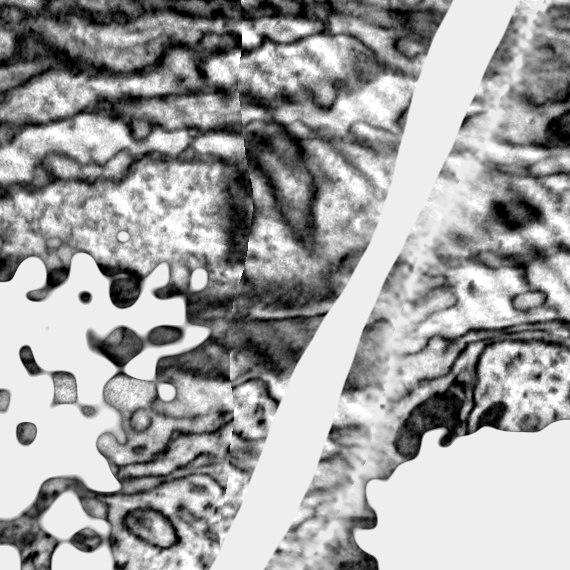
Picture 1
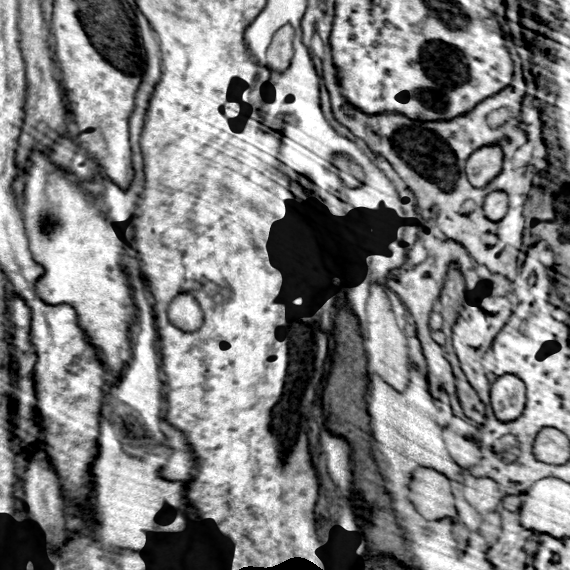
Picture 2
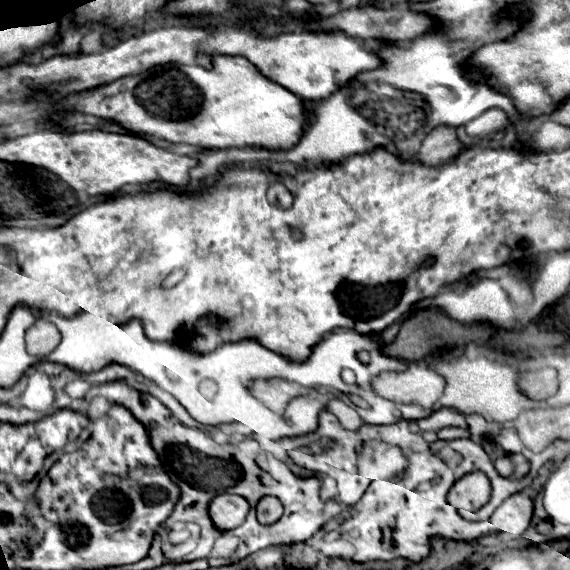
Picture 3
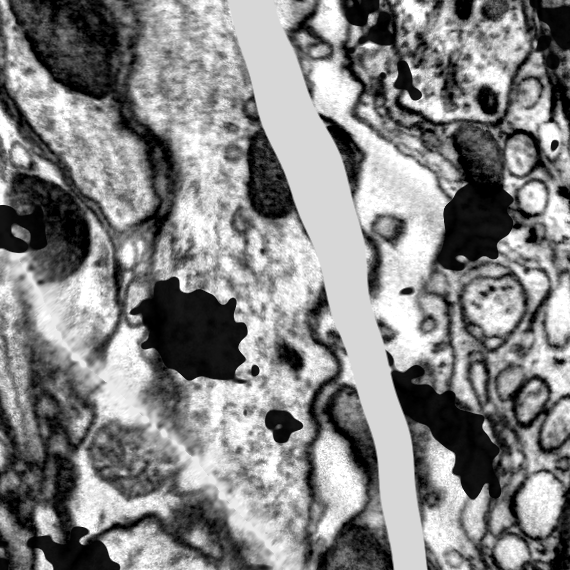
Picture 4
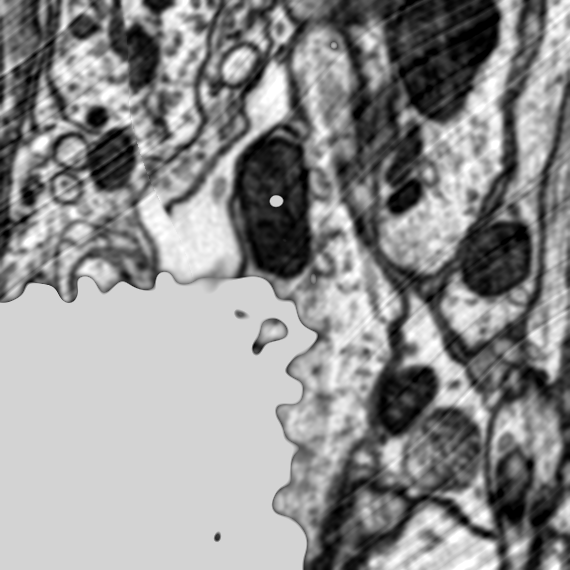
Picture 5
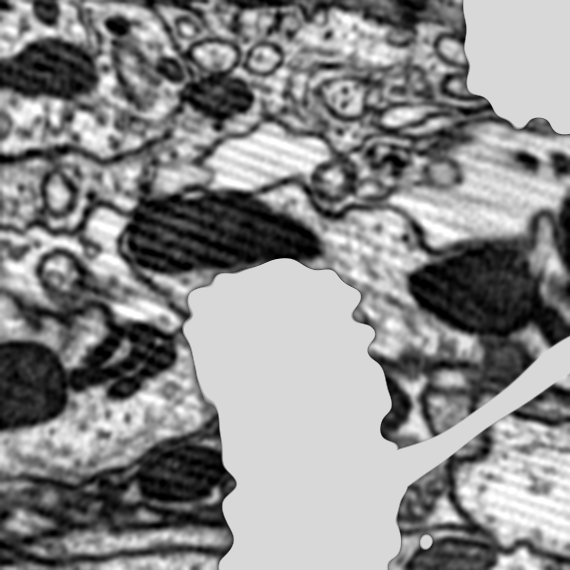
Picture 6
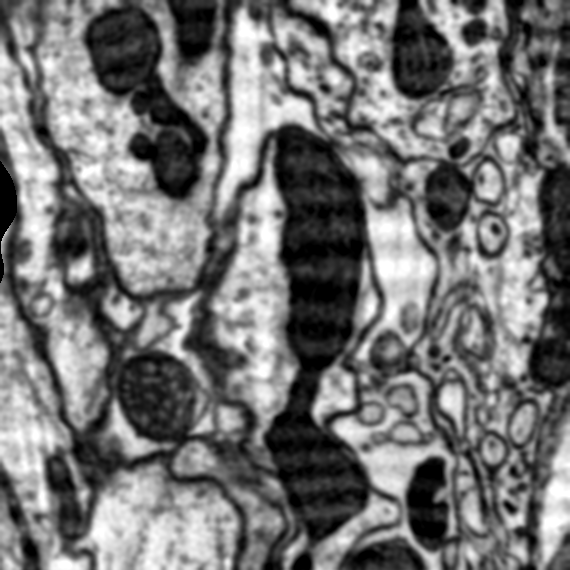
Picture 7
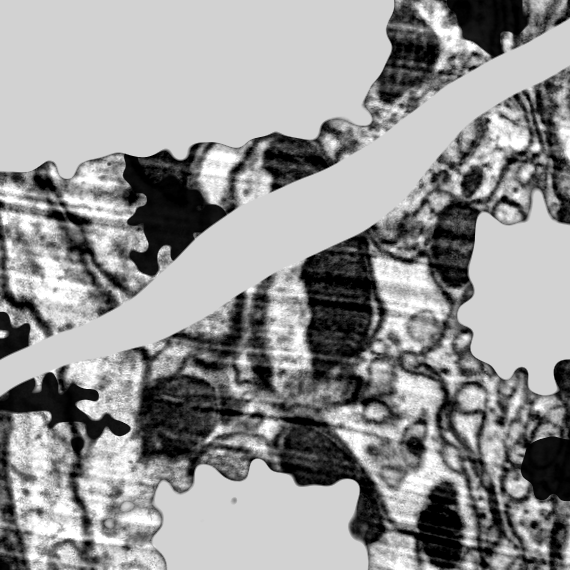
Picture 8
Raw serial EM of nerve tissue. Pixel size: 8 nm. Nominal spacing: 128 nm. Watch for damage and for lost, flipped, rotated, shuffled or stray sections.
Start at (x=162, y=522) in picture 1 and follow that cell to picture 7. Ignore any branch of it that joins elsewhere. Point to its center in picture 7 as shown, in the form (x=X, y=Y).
(x=492, y=449)

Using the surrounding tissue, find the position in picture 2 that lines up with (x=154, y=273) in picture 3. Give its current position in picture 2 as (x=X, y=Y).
(x=232, y=140)

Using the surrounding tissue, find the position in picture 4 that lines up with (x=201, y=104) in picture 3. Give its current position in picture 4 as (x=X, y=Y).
(x=71, y=249)

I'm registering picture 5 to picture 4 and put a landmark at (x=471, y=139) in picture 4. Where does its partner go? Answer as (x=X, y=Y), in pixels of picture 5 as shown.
(x=118, y=136)

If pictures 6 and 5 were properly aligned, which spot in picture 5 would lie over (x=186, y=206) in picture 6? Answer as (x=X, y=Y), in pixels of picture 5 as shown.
(x=243, y=199)

